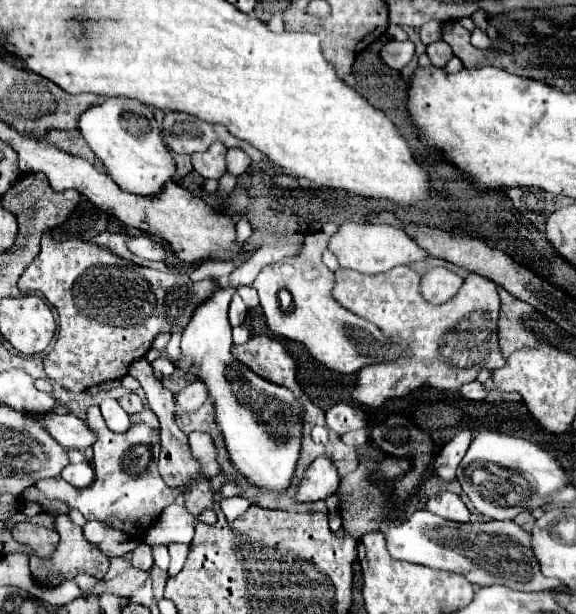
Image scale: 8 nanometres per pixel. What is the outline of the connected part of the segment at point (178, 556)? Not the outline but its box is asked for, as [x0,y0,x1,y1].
[168,544,188,576]

